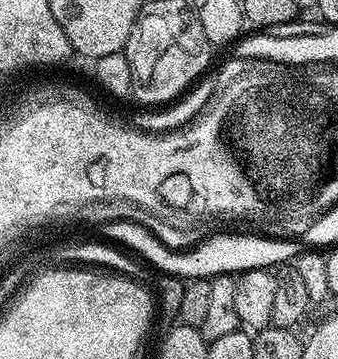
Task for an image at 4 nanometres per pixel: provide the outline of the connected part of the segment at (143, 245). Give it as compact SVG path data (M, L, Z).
M110 222L105 224L104 231L106 231L107 237L105 236L105 238L107 240L137 253L147 264L150 262L152 266L159 267L159 272L179 276L186 281L210 279L215 275L234 275L261 267L274 269L279 265L289 264L300 251L300 247L294 244L297 242L293 238L273 238L265 233L258 233L258 235L219 233L211 235L197 246L187 250L174 250L166 247L153 232L136 223Z

